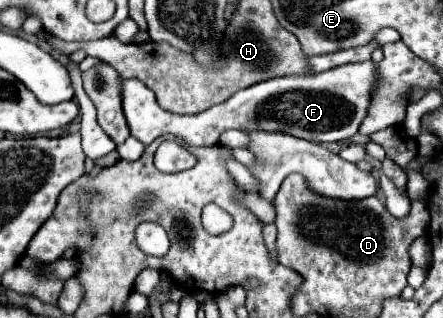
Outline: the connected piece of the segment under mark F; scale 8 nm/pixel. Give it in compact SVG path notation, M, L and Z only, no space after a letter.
M374 61L348 63L316 75L286 75L262 81L234 93L228 101L214 105L196 115L178 115L162 109L156 95L138 79L122 79L122 109L128 121L132 137L150 145L160 135L182 137L192 147L216 145L220 133L226 129L262 129L262 131L286 131L294 137L302 137L316 143L344 141L358 133L370 95L376 87Z

